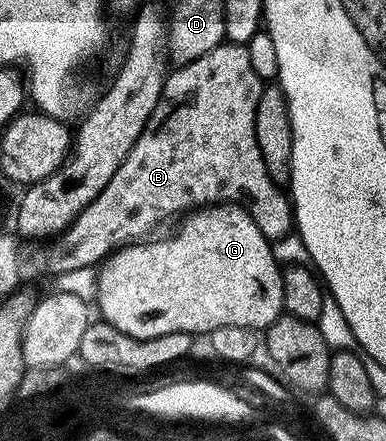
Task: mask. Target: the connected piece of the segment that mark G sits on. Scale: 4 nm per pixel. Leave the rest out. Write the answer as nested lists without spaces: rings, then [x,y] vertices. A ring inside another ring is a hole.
[[[236,203],[232,205],[211,205],[192,210],[181,223],[182,225],[170,237],[158,236],[156,239],[145,239],[140,243],[130,243],[116,250],[100,266],[95,277],[95,305],[97,301],[98,307],[101,308],[100,320],[107,322],[108,325],[115,327],[119,331],[123,331],[123,335],[131,335],[135,339],[155,339],[172,333],[188,333],[190,335],[201,333],[201,335],[208,335],[215,327],[227,327],[228,325],[264,331],[269,328],[269,325],[276,317],[282,316],[285,308],[283,283],[281,282],[283,269],[282,266],[277,266],[277,261],[273,258],[274,246],[269,238],[263,235],[263,231],[259,231],[259,227],[251,219],[248,211],[242,209]]]

